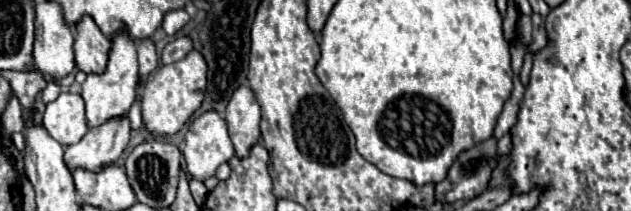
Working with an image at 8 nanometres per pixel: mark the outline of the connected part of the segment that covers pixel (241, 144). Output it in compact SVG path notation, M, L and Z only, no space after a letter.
M250 87L238 89L230 99L226 109L228 133L236 149L238 159L246 159L250 149L260 143L260 107L254 101L254 93Z

